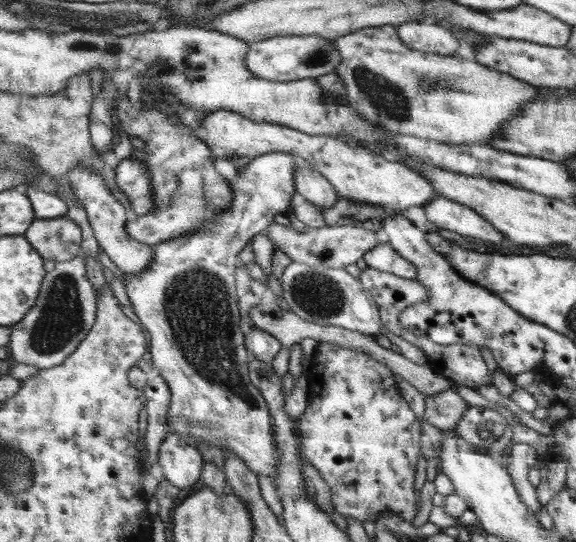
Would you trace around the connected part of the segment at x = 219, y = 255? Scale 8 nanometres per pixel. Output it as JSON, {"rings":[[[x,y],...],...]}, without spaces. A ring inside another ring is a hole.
{"rings":[[[283,152],[266,153],[263,156],[252,158],[250,162],[243,168],[237,171],[236,177],[231,181],[232,201],[231,206],[219,216],[215,216],[215,220],[203,224],[198,231],[192,231],[190,235],[182,235],[176,237],[175,240],[163,242],[163,244],[156,245],[155,257],[140,274],[125,273],[124,286],[127,291],[127,297],[131,302],[132,311],[141,322],[141,325],[149,331],[151,335],[152,348],[150,349],[152,355],[152,362],[155,367],[159,369],[159,374],[166,379],[167,385],[171,392],[171,399],[168,411],[168,425],[175,429],[175,434],[179,434],[187,441],[205,440],[221,448],[223,451],[233,452],[238,455],[237,459],[247,465],[255,475],[261,474],[272,479],[276,478],[276,470],[279,469],[281,457],[276,450],[275,438],[275,422],[272,421],[271,407],[264,400],[260,389],[255,385],[249,383],[250,373],[247,371],[247,351],[245,351],[246,337],[243,337],[241,329],[239,329],[239,315],[237,315],[237,293],[235,293],[235,257],[239,254],[241,249],[249,244],[249,239],[256,235],[256,233],[263,232],[269,225],[275,223],[275,216],[280,213],[286,213],[287,209],[294,205],[294,196],[296,196],[296,167],[301,164],[292,154]]]}

